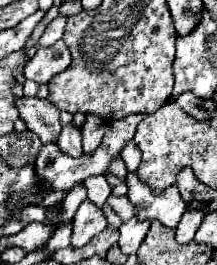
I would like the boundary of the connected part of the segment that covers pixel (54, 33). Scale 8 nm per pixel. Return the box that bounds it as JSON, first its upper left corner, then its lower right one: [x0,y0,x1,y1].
[37,16,67,48]

